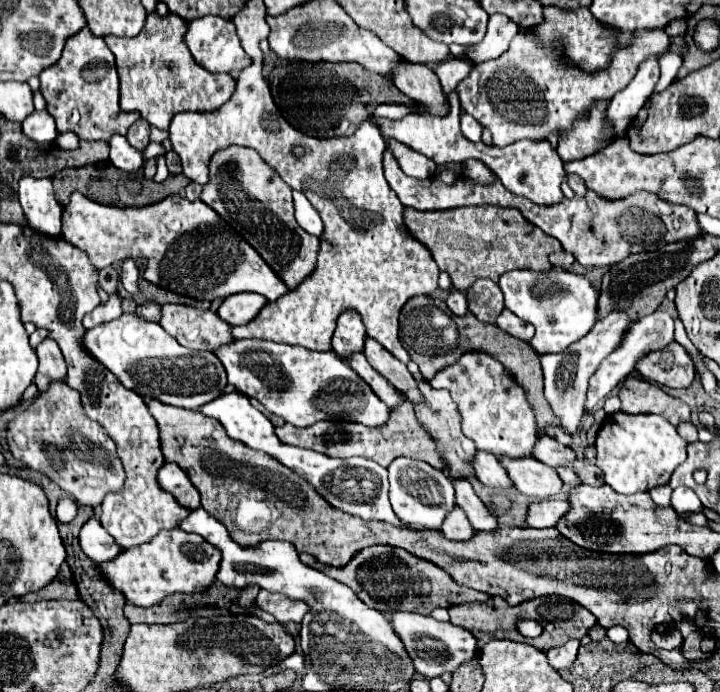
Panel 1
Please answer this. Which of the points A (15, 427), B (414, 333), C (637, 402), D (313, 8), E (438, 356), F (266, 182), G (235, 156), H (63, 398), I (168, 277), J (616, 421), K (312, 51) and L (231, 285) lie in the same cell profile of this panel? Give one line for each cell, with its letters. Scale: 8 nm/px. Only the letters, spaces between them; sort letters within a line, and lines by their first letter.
A H
B E
C
D K
F G
I L
J

